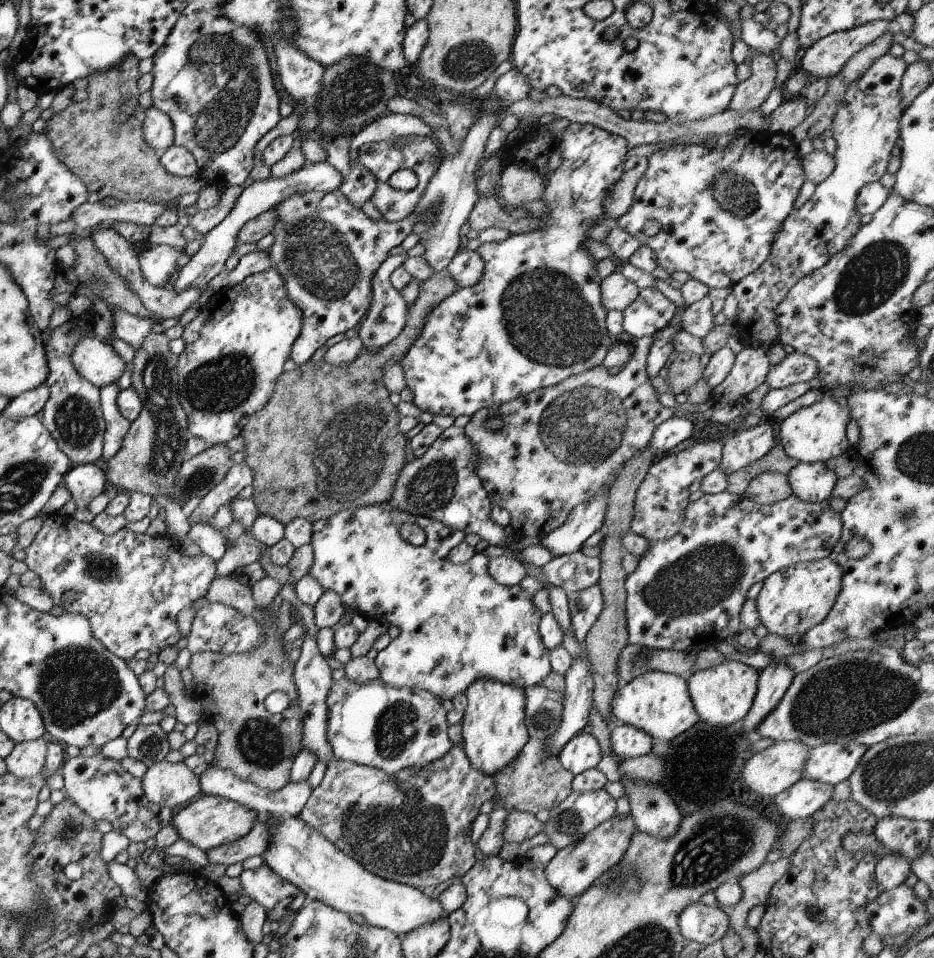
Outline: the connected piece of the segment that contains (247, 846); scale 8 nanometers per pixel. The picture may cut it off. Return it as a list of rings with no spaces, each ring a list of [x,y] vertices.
[[[257,819],[245,836],[217,848],[207,849],[204,854],[208,865],[223,864],[228,867],[232,864],[241,864],[245,858],[251,856],[261,857],[267,850],[267,844],[269,844],[269,828]]]

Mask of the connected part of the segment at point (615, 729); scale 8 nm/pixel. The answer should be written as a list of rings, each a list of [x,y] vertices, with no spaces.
[[[616,722],[610,728],[612,752],[620,759],[633,759],[650,752],[652,738],[639,728]]]

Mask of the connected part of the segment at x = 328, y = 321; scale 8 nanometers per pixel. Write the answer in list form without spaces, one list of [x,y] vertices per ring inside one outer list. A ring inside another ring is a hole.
[[[339,189],[326,193],[311,191],[293,194],[281,200],[273,210],[277,214],[277,220],[270,233],[274,241],[267,254],[270,267],[275,268],[283,280],[287,298],[301,310],[300,333],[293,341],[289,356],[297,366],[301,366],[309,361],[321,344],[325,344],[325,340],[354,328],[365,316],[371,302],[373,274],[381,262],[389,256],[389,250],[400,245],[405,236],[411,233],[415,216],[409,215],[399,222],[369,219],[361,209],[353,208]]]

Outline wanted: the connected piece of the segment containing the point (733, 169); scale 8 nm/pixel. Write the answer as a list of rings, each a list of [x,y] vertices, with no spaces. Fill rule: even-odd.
[[[744,128],[736,130],[734,133],[727,133],[715,137],[707,137],[703,143],[699,144],[683,144],[673,143],[673,146],[668,148],[662,146],[659,150],[657,149],[653,154],[646,158],[647,168],[645,172],[639,177],[639,182],[635,185],[633,191],[633,200],[631,200],[631,206],[627,209],[627,212],[620,216],[617,222],[617,228],[627,232],[629,236],[633,236],[640,245],[648,246],[655,254],[657,266],[662,268],[667,274],[675,272],[675,270],[681,270],[689,275],[689,279],[698,280],[701,284],[704,284],[708,289],[713,288],[729,288],[734,284],[737,284],[739,280],[745,278],[747,274],[757,270],[761,263],[769,256],[771,244],[773,239],[779,230],[779,226],[789,213],[793,211],[793,202],[798,196],[800,186],[804,181],[804,174],[802,171],[801,159],[802,157],[798,154],[797,142],[791,136],[790,133],[787,135],[781,135],[778,131],[748,131]],[[645,222],[657,222],[661,224],[659,232],[653,236],[645,236],[641,232],[643,224]]]

